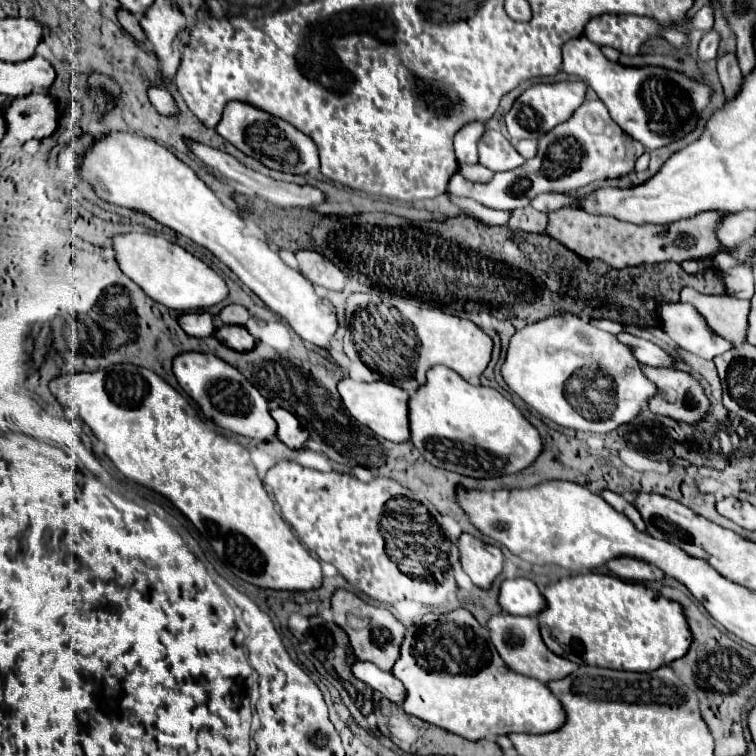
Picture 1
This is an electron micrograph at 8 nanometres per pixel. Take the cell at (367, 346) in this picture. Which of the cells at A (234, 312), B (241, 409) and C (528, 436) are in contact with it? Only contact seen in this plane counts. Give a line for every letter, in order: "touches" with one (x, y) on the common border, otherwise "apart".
A: apart
B: apart
C: touches (448, 368)

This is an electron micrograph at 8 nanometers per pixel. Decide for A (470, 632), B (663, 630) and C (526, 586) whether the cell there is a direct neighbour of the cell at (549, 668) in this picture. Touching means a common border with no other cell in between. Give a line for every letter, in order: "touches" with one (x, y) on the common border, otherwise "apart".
A: touches (507, 664)
B: touches (550, 648)
C: touches (518, 615)

